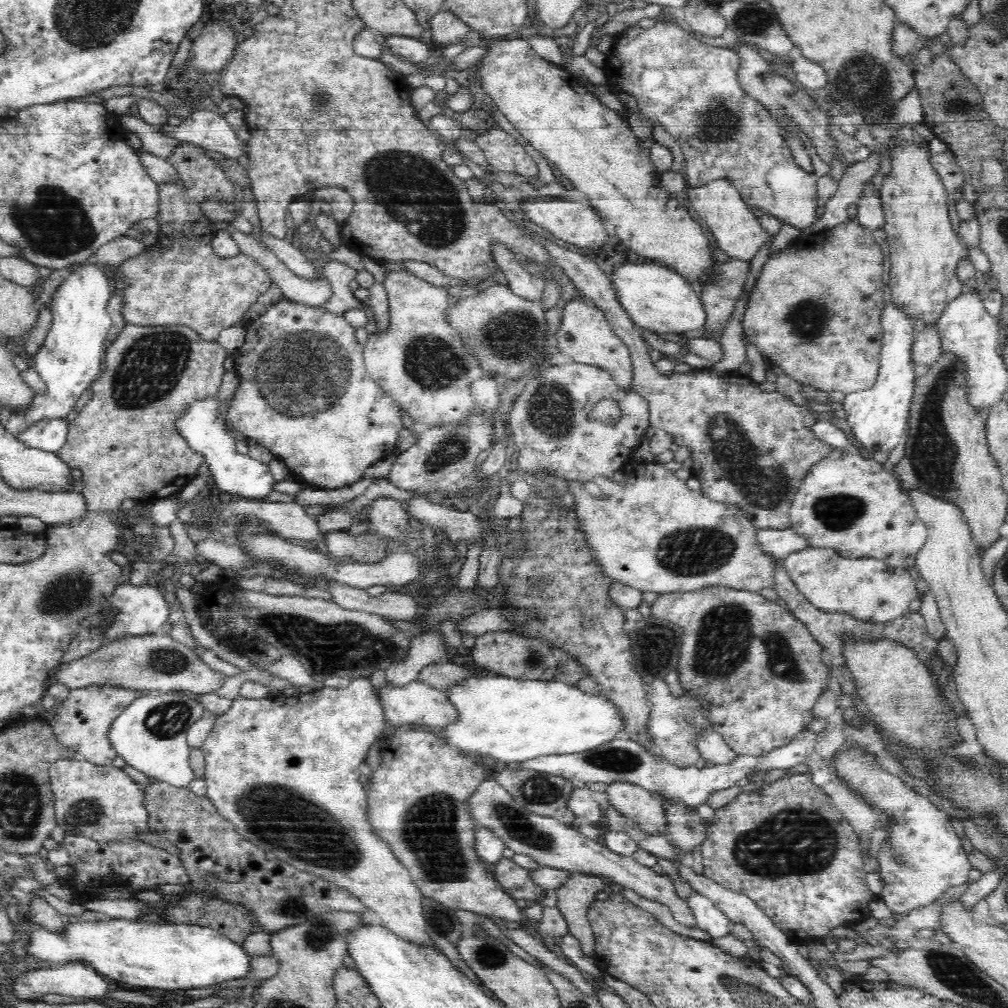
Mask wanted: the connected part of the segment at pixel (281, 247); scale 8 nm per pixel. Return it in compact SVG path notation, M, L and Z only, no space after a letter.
M260 230L260 237L264 245L268 247L298 278L314 280L318 278L319 268L300 251L294 244L287 243L280 238L274 238L272 234L265 234Z

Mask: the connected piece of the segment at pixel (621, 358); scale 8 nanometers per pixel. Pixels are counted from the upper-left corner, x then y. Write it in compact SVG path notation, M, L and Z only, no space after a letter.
M570 297L563 308L562 320L555 338L559 352L566 354L568 360L600 367L610 373L620 389L631 390L633 366L629 357L629 347L614 332L602 309L584 297Z

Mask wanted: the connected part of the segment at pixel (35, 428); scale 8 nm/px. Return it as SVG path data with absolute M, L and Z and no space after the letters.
M45 419L36 425L30 426L20 433L17 438L26 444L26 447L44 451L56 452L64 446L67 440L69 424L66 419Z

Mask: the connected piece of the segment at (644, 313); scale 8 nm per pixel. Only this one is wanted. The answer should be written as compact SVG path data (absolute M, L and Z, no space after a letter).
M624 264L614 274L614 284L618 288L616 296L620 305L639 330L686 335L703 326L707 318L699 293L682 275L668 267L664 268L664 264Z

